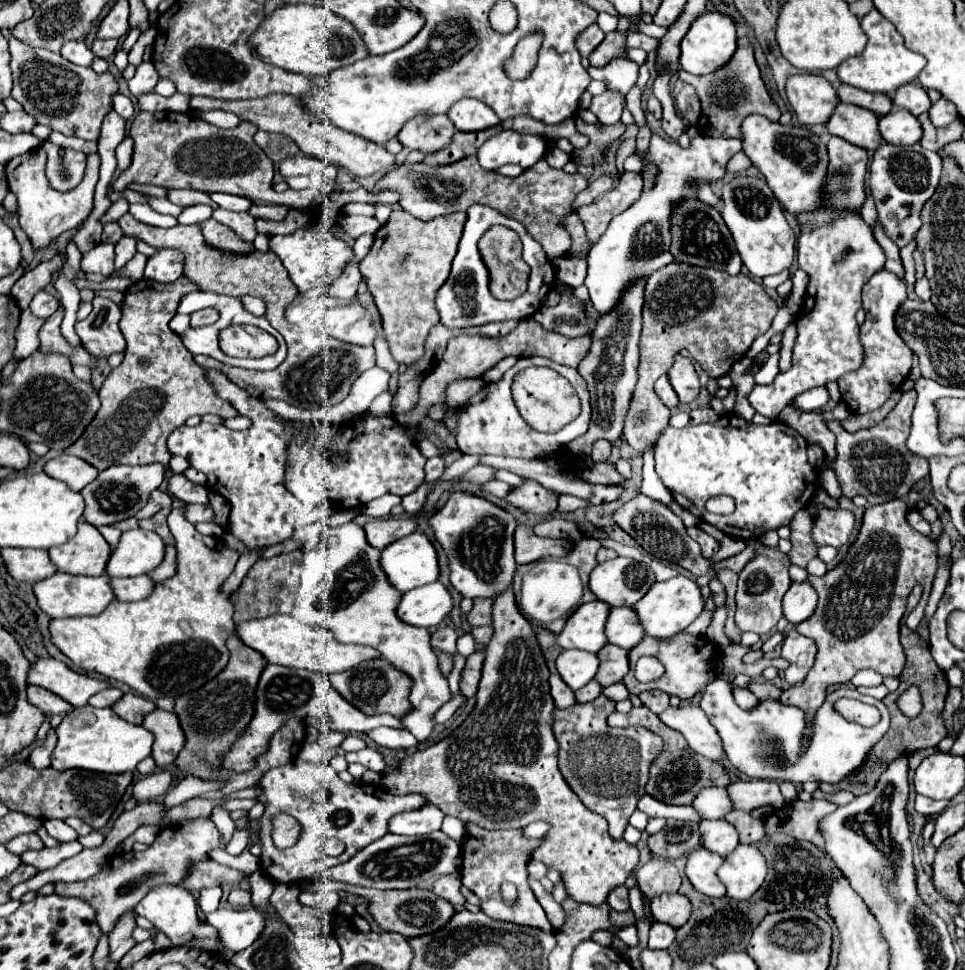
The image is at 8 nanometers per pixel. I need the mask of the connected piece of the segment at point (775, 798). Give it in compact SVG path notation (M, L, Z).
M734 781L726 787L726 791L732 807L748 813L764 805L772 809L782 809L786 805L786 799L782 797L776 781Z

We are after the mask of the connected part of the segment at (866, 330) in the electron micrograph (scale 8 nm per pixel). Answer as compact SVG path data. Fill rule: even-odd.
M886 269L876 271L876 275L872 275L872 279L864 285L862 301L866 321L860 325L859 333L864 345L864 365L854 373L844 375L838 383L842 401L848 405L850 413L870 413L874 409L880 409L884 401L890 397L890 393L904 383L904 379L912 369L912 351L906 347L906 343L900 339L894 327L894 313L904 299L906 299L904 279L896 279L896 275L892 275Z

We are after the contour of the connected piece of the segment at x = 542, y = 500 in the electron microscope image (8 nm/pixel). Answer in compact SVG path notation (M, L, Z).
M524 481L520 487L516 487L506 497L506 501L522 511L550 513L552 509L558 507L559 497L559 493L554 493L554 497L552 497L552 489L546 489L536 481Z

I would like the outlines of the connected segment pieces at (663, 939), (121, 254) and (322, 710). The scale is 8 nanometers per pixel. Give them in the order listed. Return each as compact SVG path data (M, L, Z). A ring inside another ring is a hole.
M654 923L650 927L650 939L648 949L668 949L674 941L674 929L666 923Z
M124 235L118 243L116 243L116 269L124 267L134 255L136 255L136 239Z
M266 665L262 671L258 689L256 689L256 715L248 725L248 731L236 741L232 751L226 755L226 767L234 771L248 771L252 769L254 759L266 751L268 739L276 729L282 727L282 723L288 717L300 717L304 721L308 719L324 719L328 717L328 727L334 731L354 731L354 733L368 733L370 729L388 725L402 729L398 717L392 715L366 715L348 701L332 687L330 679L326 675L320 675L318 671L306 671L306 669L290 669L282 665Z

